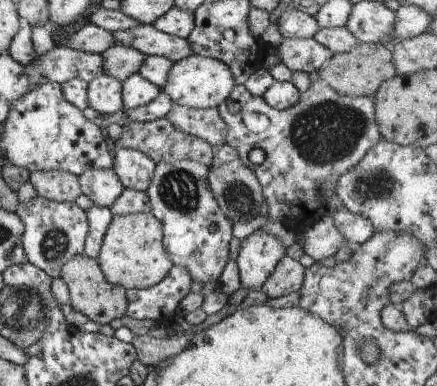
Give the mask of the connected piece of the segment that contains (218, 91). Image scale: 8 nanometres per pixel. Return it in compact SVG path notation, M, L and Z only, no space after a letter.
M193 53L172 65L161 92L166 93L175 105L193 109L217 108L228 99L235 85L231 69L222 61Z

